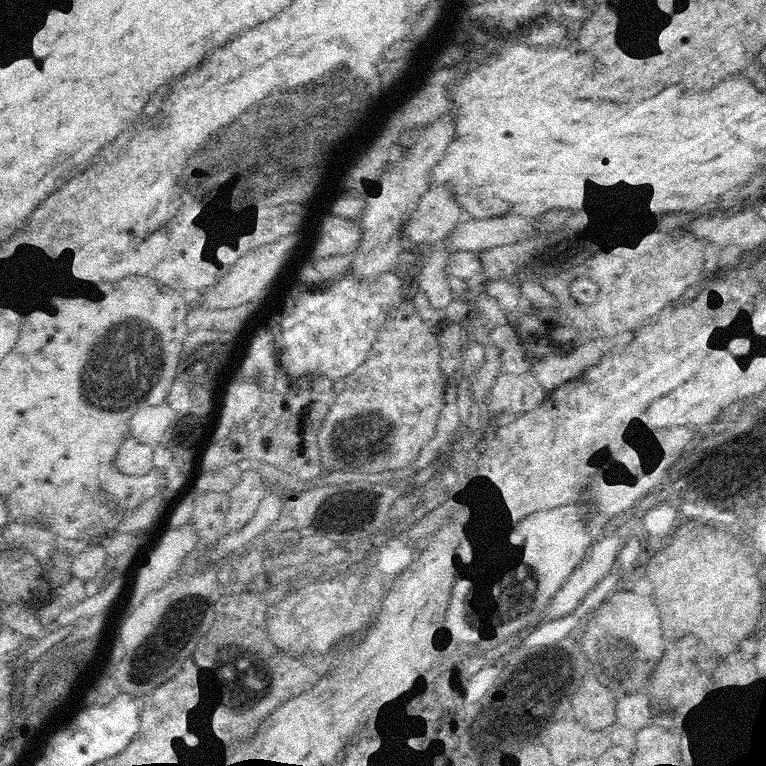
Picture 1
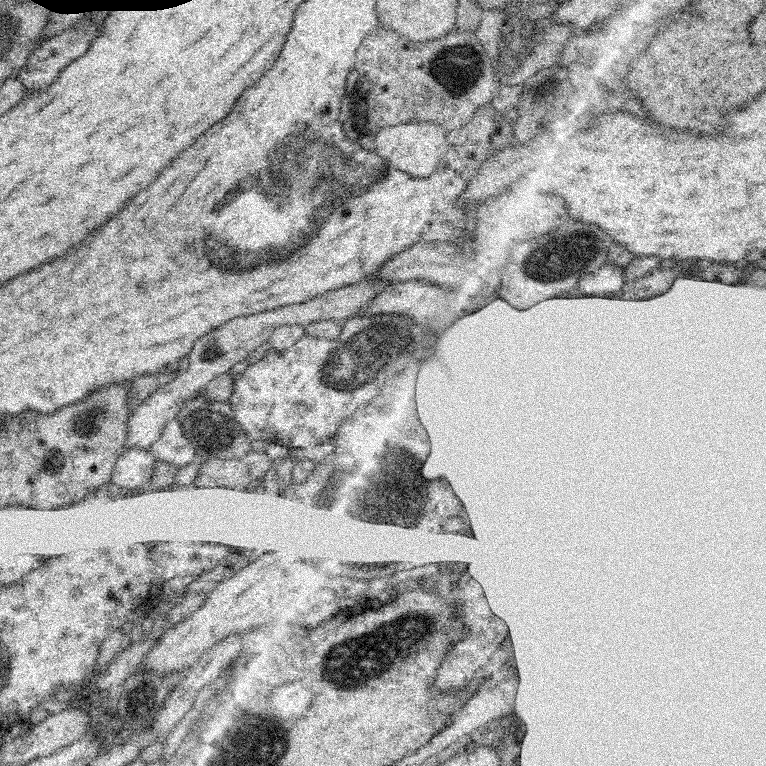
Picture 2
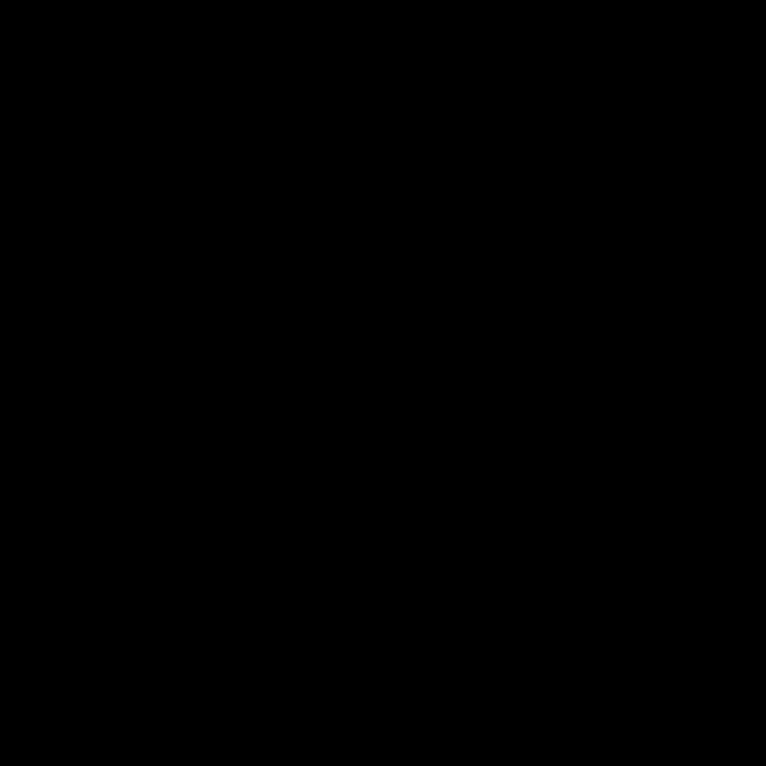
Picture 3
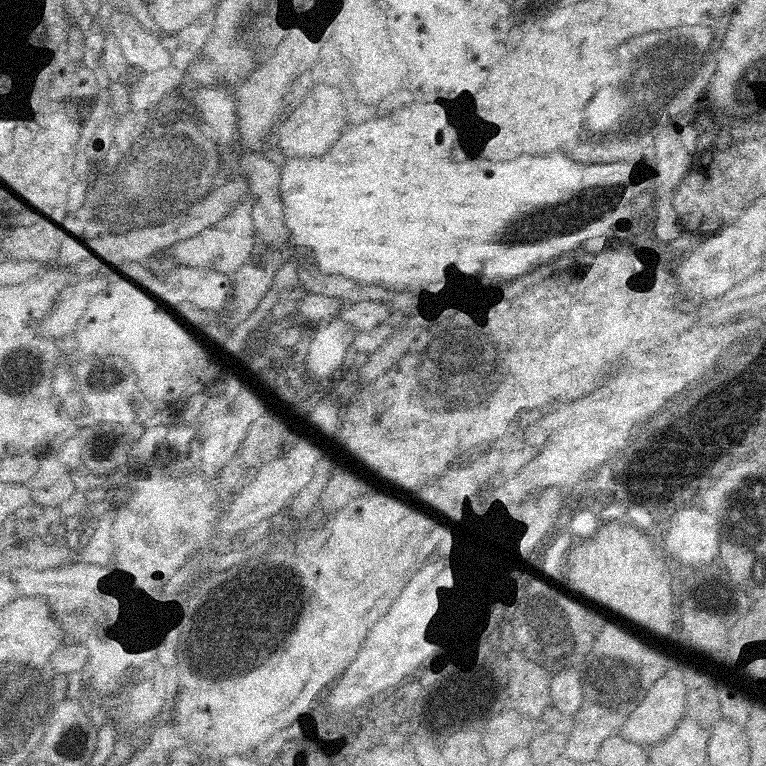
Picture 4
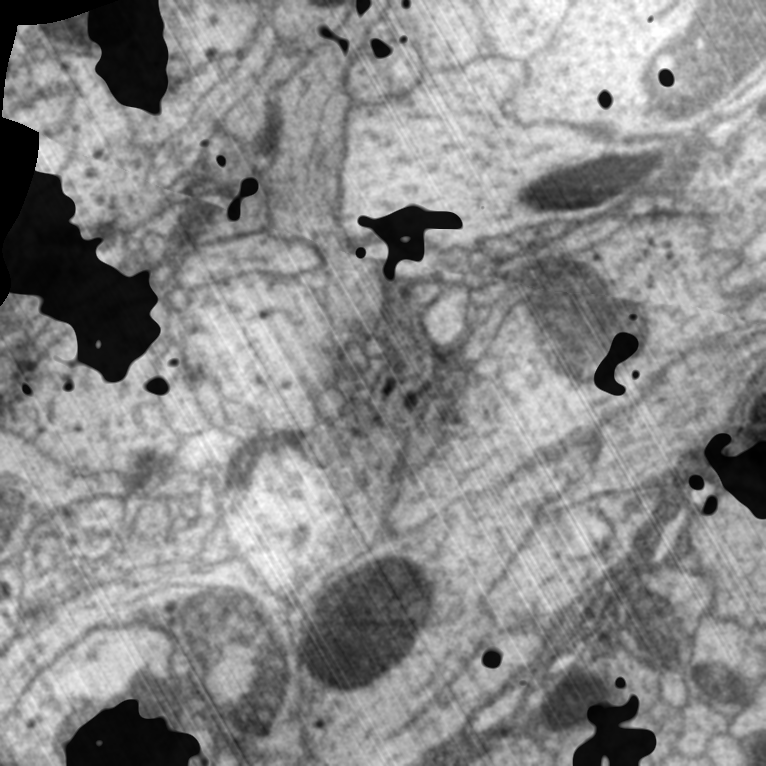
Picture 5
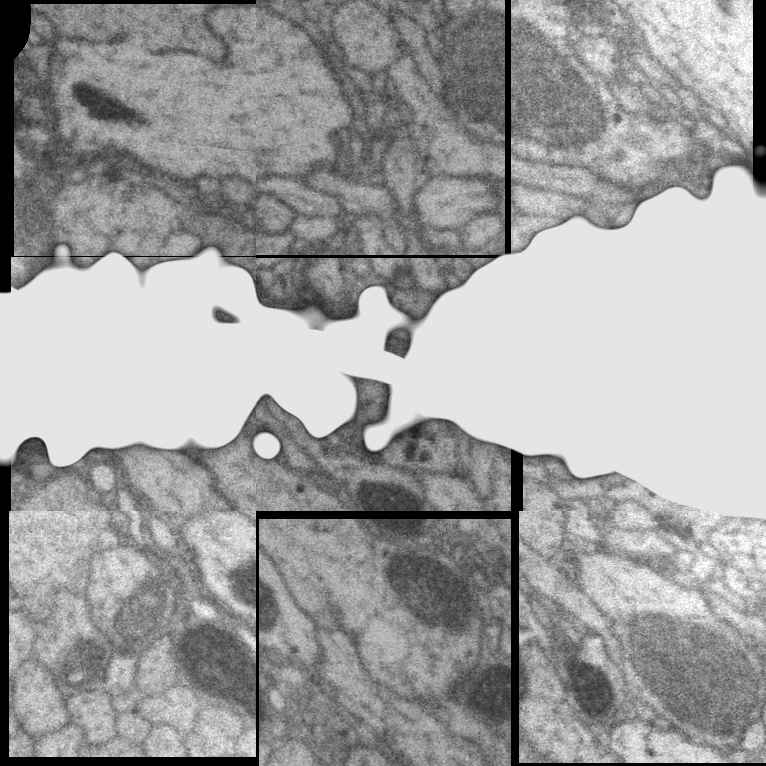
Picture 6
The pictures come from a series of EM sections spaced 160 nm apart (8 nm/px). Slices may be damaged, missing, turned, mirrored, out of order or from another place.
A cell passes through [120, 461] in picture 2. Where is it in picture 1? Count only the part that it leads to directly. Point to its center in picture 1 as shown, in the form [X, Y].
[133, 458]

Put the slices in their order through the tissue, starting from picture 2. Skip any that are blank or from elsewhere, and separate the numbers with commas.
2, 1, 6, 4, 5

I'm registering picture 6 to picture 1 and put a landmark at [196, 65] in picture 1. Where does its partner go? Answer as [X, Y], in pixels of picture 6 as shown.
[589, 7]

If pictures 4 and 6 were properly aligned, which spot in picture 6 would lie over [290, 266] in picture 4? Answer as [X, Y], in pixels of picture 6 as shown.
[383, 165]

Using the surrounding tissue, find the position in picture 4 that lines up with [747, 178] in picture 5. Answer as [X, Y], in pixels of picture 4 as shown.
[679, 204]

